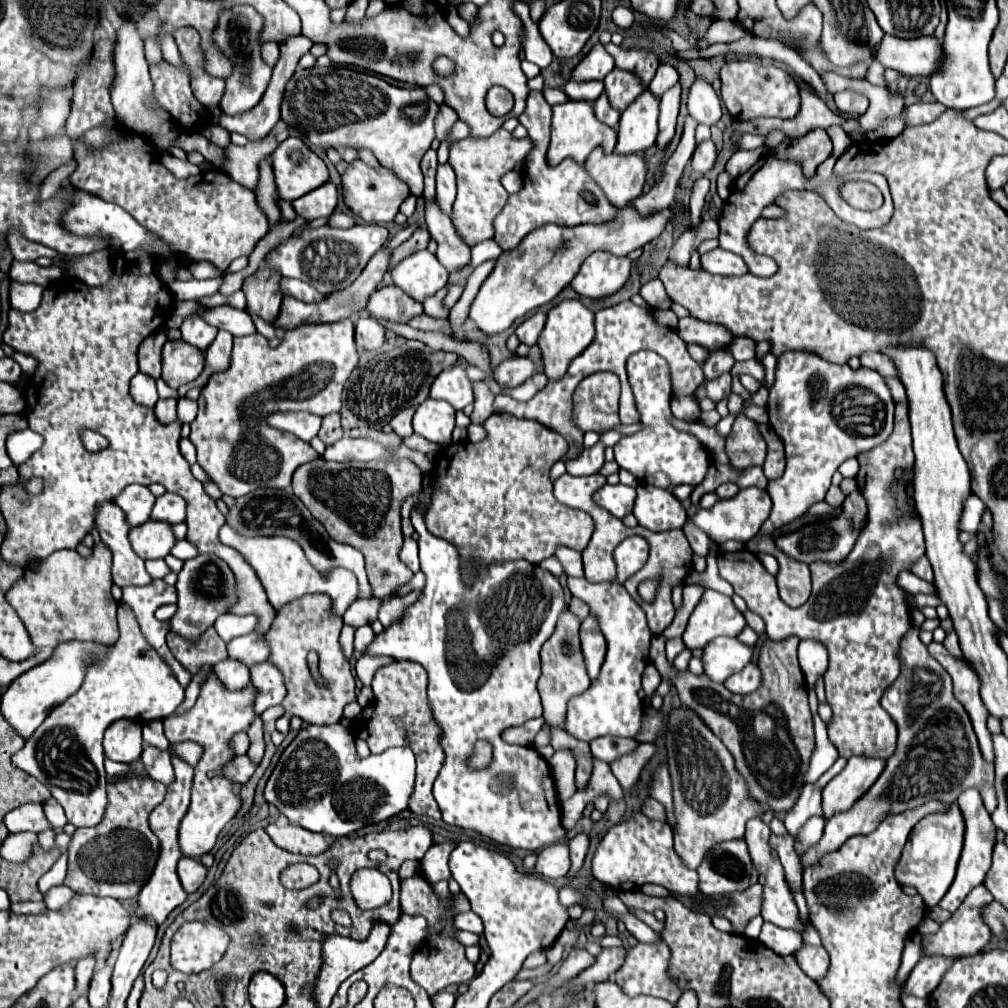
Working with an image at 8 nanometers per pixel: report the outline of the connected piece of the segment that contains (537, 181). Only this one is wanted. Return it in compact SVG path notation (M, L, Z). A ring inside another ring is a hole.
M531 91L527 97L527 107L519 115L519 123L529 131L533 149L525 157L525 175L523 175L523 189L509 197L505 209L495 219L495 241L501 245L503 251L513 249L527 233L543 227L543 225L561 225L561 227L575 227L583 223L603 225L615 221L619 209L611 205L603 189L593 181L587 173L583 163L575 159L565 159L559 165L551 167L547 163L547 147L551 134L552 107L545 101L541 91Z

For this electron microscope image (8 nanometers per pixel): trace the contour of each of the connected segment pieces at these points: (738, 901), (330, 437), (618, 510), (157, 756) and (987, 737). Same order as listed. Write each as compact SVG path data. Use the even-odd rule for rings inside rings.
M755 883L743 893L731 893L727 897L699 895L695 897L695 901L685 901L685 905L695 911L703 911L703 913L707 913L707 909L713 909L713 913L719 913L731 921L733 933L743 935L747 923L761 913L763 887Z
M331 413L331 417L323 419L321 431L319 431L319 439L329 447L331 443L339 441L343 437L343 427L341 427L341 419L339 413Z
M605 485L595 493L595 503L607 509L611 515L623 519L633 511L635 505L635 489L627 485Z
M145 747L143 755L141 755L141 763L145 765L145 771L151 779L161 781L165 785L171 785L175 781L169 751L159 751L155 747Z
M933 641L929 645L929 653L947 669L947 673L953 679L953 687L955 687L955 697L963 703L963 707L967 709L973 729L977 733L979 739L979 747L983 753L983 759L989 763L995 763L995 753L993 753L993 741L991 741L991 733L987 729L987 717L989 711L981 699L981 681L977 671L973 669L973 665L965 659L965 657L953 657L943 643Z

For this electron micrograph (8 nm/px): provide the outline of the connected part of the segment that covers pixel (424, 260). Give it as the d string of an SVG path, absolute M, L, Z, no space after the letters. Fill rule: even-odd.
M427 249L403 259L395 269L391 269L391 275L395 285L419 303L447 285L447 269Z

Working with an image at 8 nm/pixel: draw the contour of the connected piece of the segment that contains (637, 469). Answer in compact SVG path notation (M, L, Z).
M639 351L629 357L627 375L637 401L641 429L635 435L621 437L621 441L615 445L615 461L619 463L621 469L631 471L639 481L645 481L647 485L653 487L673 489L683 483L697 487L709 471L709 453L707 447L697 437L685 431L677 431L671 425L673 413L669 407L671 395L669 373L671 371L667 361L659 357L655 351Z

